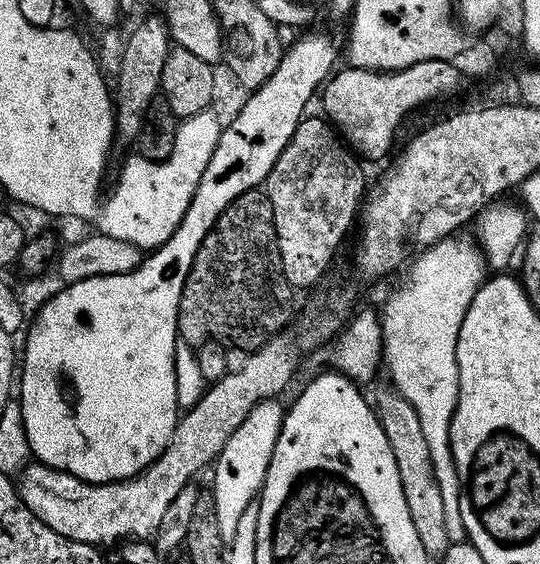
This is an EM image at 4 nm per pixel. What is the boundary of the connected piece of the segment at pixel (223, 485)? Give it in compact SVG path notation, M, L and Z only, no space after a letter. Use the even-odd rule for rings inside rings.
M277 398L257 402L243 424L239 424L239 428L231 432L231 440L227 440L223 452L211 467L211 493L215 500L215 512L218 512L219 530L227 544L235 540L235 528L238 527L243 512L247 512L247 508L258 501L261 493L261 485L265 482L271 456L275 452L275 440L279 440L281 422L285 419L286 407L279 403Z

